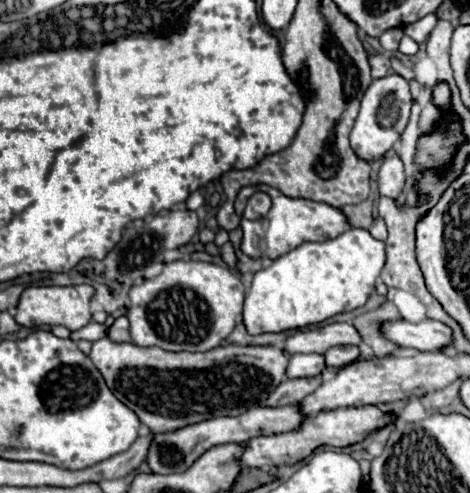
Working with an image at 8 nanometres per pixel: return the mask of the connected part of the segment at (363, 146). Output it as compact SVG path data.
M386 74L382 78L372 80L372 84L368 86L368 90L364 92L364 96L360 100L360 112L358 112L358 118L350 132L352 150L368 162L372 162L372 160L384 156L388 150L392 150L394 142L400 140L400 136L408 124L410 106L412 106L410 88L408 88L408 82L400 74Z

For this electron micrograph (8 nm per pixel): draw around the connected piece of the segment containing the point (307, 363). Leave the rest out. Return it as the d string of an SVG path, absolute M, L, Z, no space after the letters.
M296 354L288 358L286 378L310 378L322 374L326 368L324 356L320 354Z

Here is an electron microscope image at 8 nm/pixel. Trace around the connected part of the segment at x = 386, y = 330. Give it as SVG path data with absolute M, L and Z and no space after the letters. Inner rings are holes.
M388 320L380 324L380 334L398 346L424 352L436 352L448 346L452 340L452 330L436 320L422 320L418 324L406 320Z

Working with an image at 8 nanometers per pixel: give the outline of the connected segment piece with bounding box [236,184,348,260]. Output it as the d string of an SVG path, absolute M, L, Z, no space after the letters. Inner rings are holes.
M264 184L262 186L246 186L240 190L240 200L236 198L236 212L240 216L244 212L248 198L254 192L266 192L272 200L272 206L266 216L262 216L258 220L242 218L242 222L240 222L240 228L242 228L240 250L242 250L242 254L246 254L250 258L276 260L276 258L284 256L284 252L290 252L292 248L298 248L300 244L304 244L308 240L328 240L348 228L348 222L338 208L332 208L330 204L322 204L322 202L312 202L312 200L294 200L294 198L284 196L280 190L276 190L272 186L264 186Z

